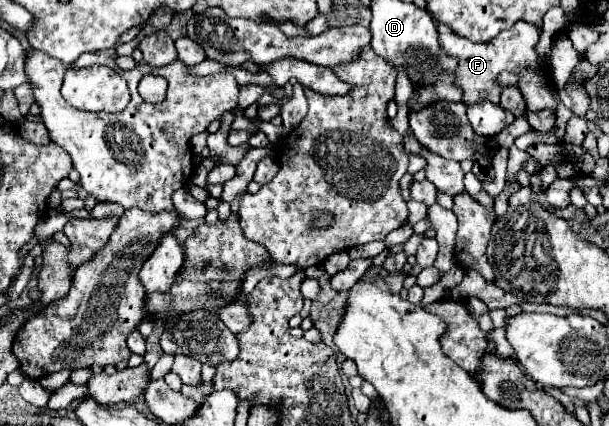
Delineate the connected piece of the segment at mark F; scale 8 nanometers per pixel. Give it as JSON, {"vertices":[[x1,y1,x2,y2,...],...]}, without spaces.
{"vertices":[[517,21,517,25,513,25,507,31,501,31,493,41,487,43,473,43,467,37,453,33,453,29,447,27,445,23,439,23,437,31,439,31,441,49,445,49,449,57,457,59,457,69,453,71,453,77,455,77,455,85,461,85,463,89,463,103,467,105,475,105,477,101,499,103,501,85,497,85,497,77,503,71,509,71,519,77,515,87,523,93,529,111,537,113,543,109,551,109,551,111,557,109,557,99,553,95,555,85,553,85,549,61,539,59,539,53,535,49,541,37,541,27,529,25,527,21]]}

